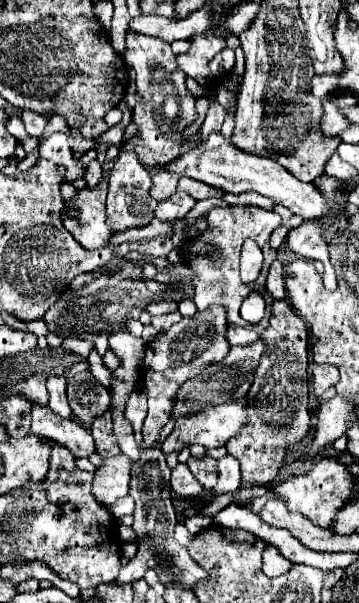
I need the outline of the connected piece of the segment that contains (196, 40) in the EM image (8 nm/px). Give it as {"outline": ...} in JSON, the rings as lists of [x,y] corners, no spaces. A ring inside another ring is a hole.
{"outline":[[[192,35],[192,49],[188,53],[182,53],[176,61],[182,67],[182,71],[196,79],[200,85],[206,85],[210,79],[208,63],[216,53],[222,53],[226,49],[226,41],[214,35]]]}

